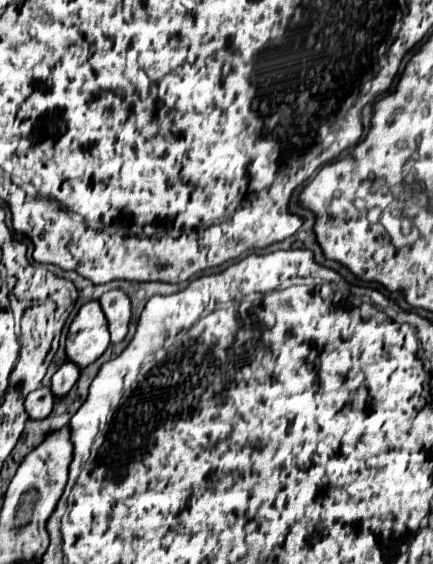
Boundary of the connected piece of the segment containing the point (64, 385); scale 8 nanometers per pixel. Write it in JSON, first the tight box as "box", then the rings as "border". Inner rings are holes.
{"box":[51,361,79,397],"border":[[[65,361],[57,369],[57,373],[53,375],[53,379],[51,379],[51,391],[53,391],[53,395],[55,397],[67,395],[71,391],[71,387],[75,385],[77,379],[79,379],[79,367],[75,363],[71,363],[71,361]]]}

